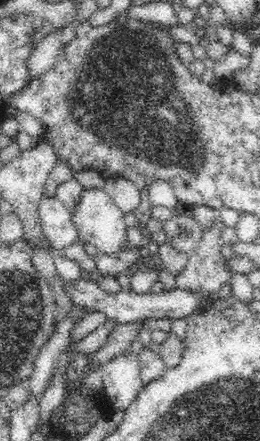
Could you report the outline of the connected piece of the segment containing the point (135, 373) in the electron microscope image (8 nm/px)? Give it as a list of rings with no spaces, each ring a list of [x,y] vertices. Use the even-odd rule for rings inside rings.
[[[129,352],[100,366],[105,394],[114,409],[126,410],[144,386],[140,378],[138,355]]]

